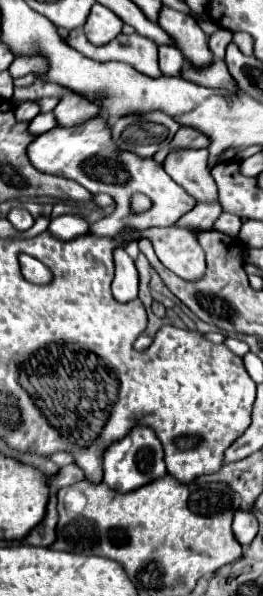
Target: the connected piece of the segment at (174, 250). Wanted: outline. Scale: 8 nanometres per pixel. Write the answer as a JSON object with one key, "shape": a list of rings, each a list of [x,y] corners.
{"shape":[[[169,227],[169,229],[147,229],[131,239],[151,239],[159,261],[186,281],[196,281],[205,273],[205,255],[195,239],[197,229]]]}

